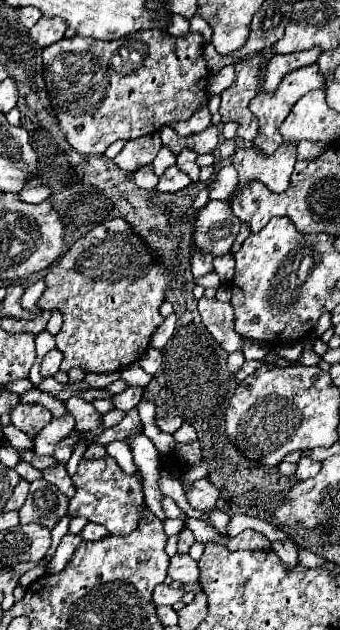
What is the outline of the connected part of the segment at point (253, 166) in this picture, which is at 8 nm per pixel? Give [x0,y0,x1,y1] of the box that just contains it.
[234,143,296,193]

